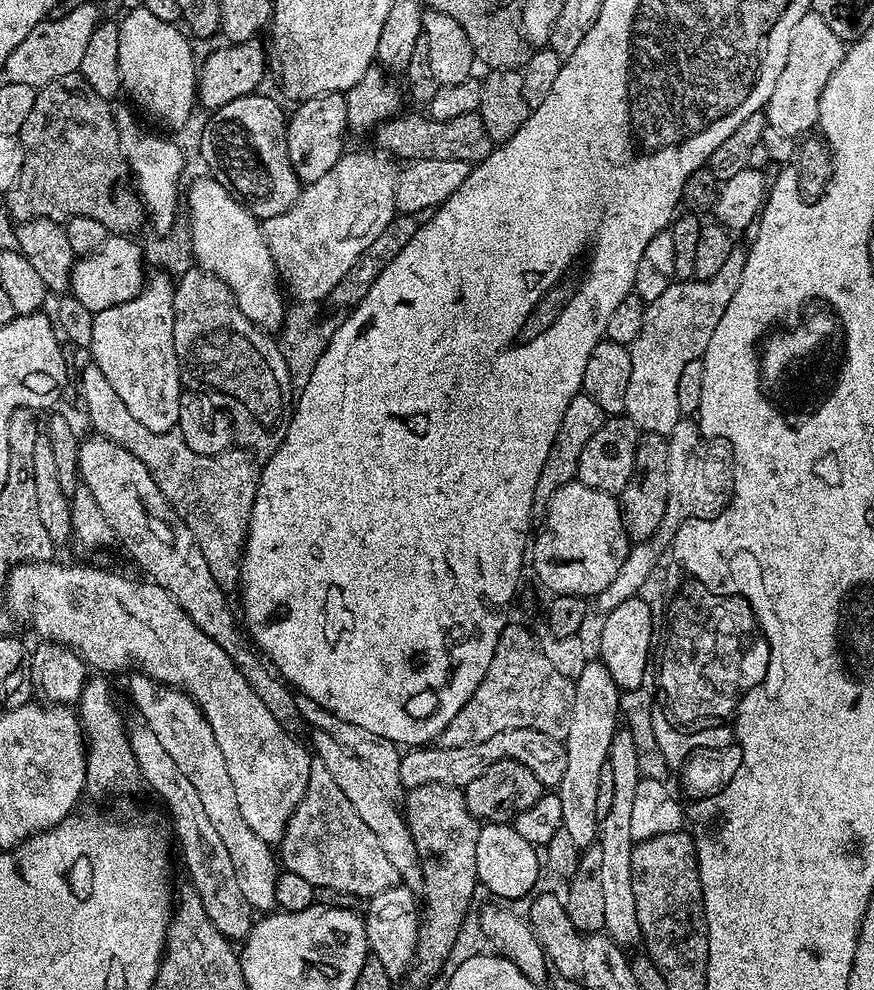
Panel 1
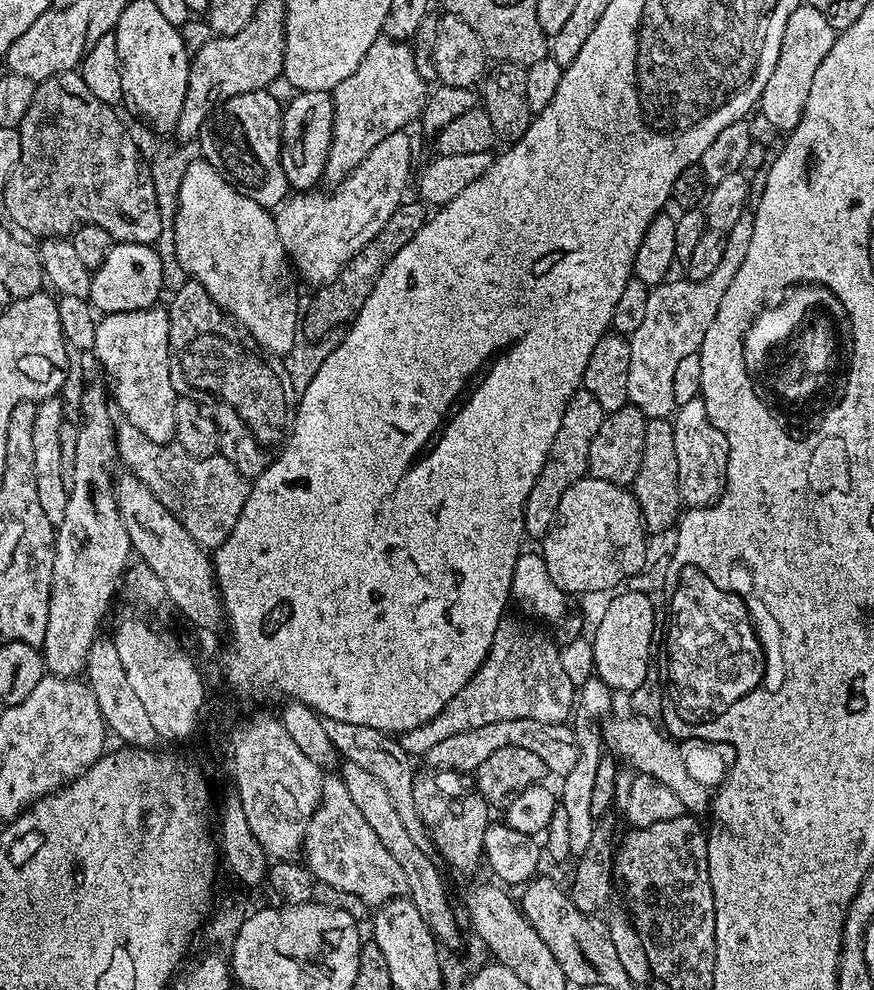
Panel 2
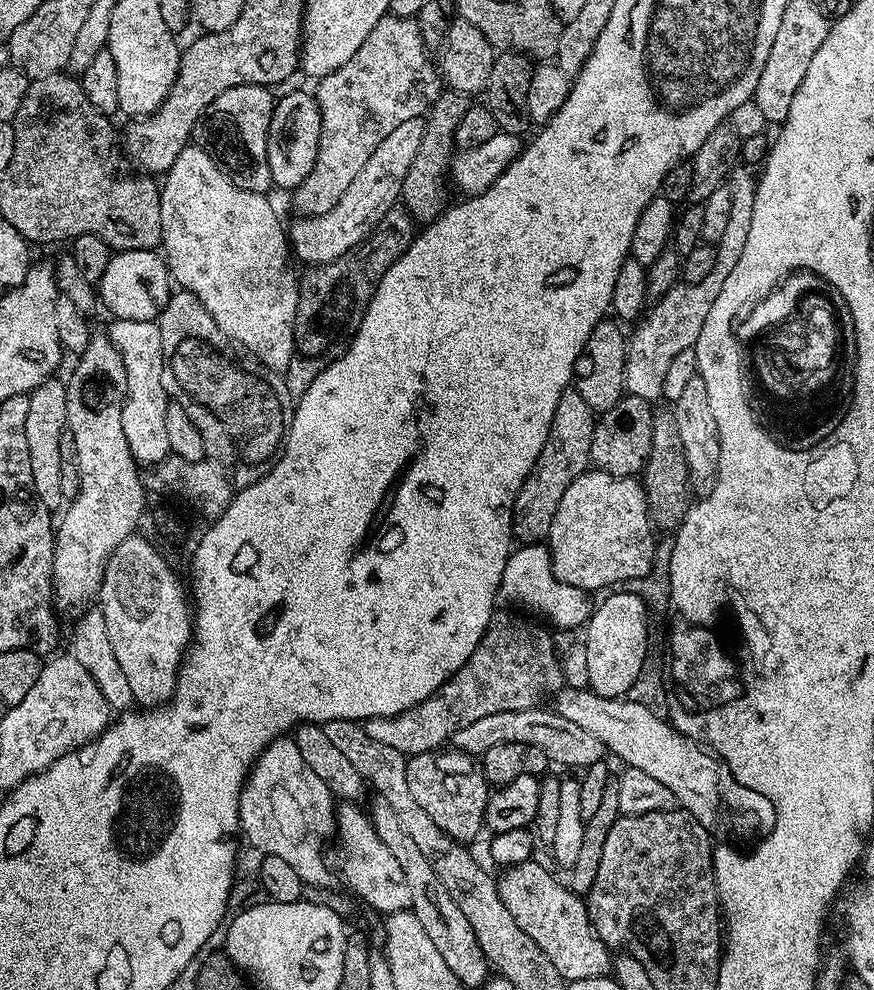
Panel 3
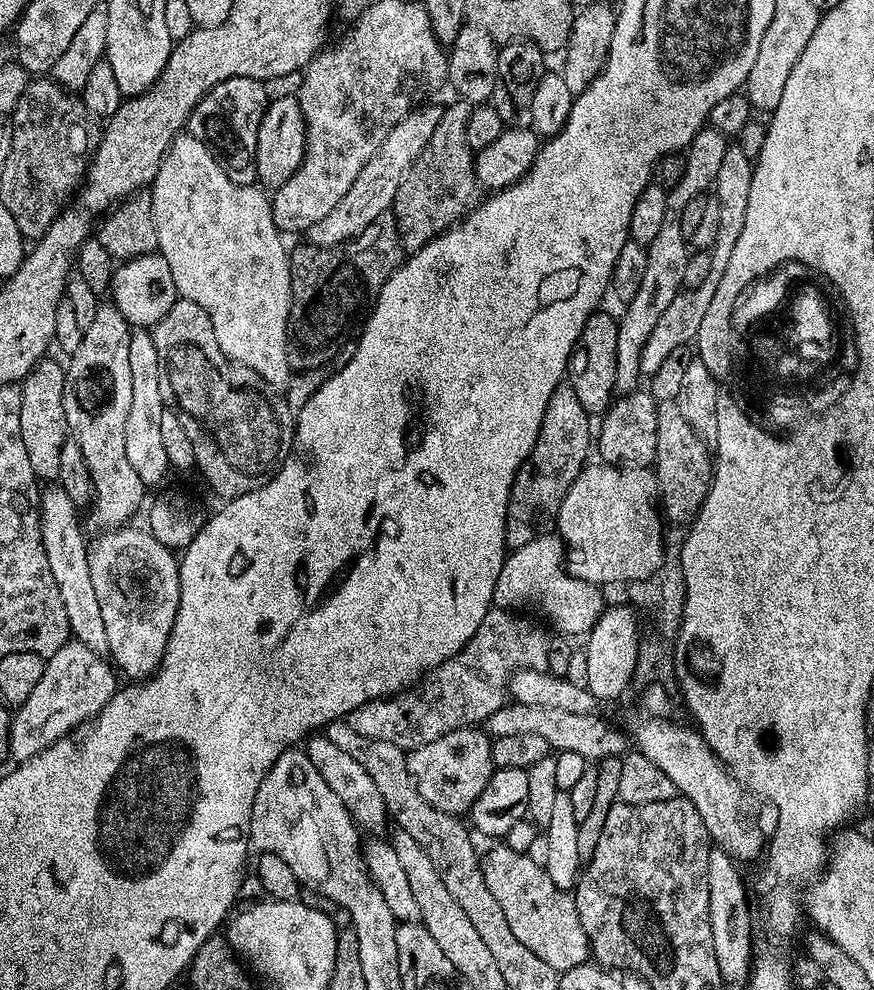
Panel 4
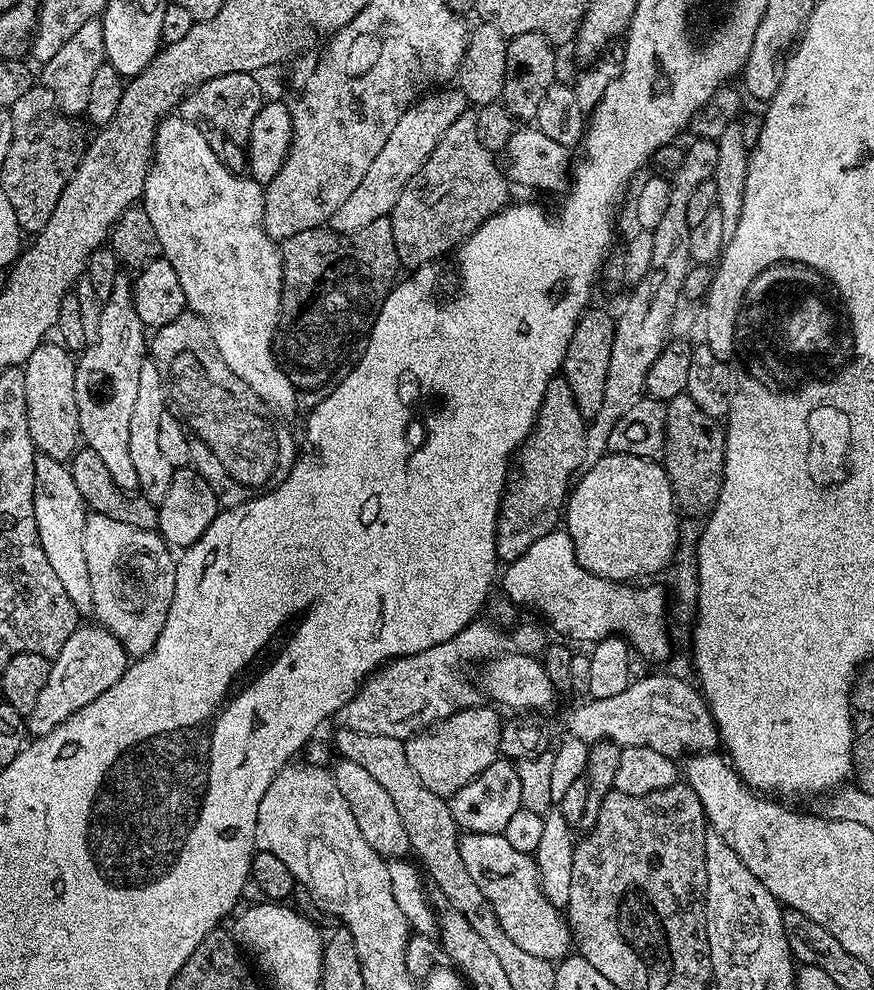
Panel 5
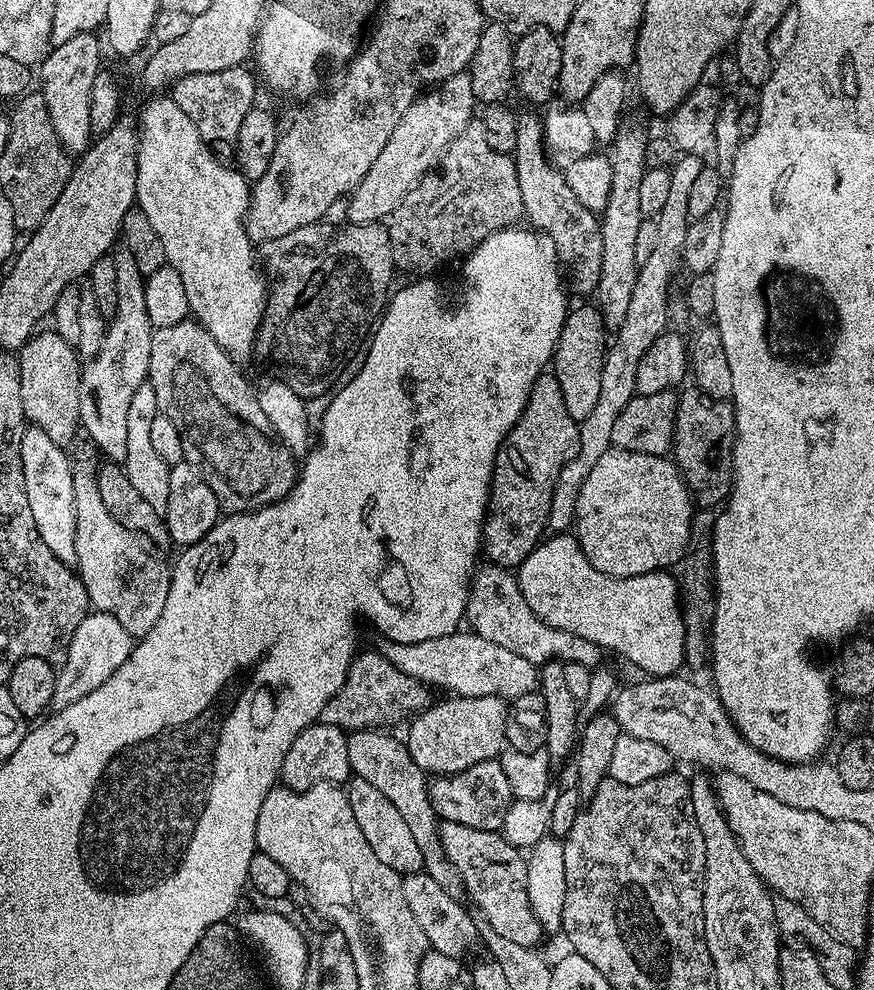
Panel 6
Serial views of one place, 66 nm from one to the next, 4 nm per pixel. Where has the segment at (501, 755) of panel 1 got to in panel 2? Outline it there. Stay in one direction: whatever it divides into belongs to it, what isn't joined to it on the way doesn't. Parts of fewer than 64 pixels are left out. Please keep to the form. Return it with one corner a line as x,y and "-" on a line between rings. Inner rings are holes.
514,718
510,722
490,722
486,726
478,726
474,730
466,730
462,734
453,734
443,742
430,746
430,750
422,757
429,769
445,772
472,774
494,750
502,750
506,746
514,746
522,750
530,750
556,778
563,778
574,770
576,761
576,733
567,723
551,724
550,722
534,722
530,718

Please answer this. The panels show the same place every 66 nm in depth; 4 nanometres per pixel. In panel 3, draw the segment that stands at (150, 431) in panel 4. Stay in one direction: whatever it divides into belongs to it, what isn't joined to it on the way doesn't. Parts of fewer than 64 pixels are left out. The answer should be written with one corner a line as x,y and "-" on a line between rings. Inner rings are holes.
113,319
112,329
106,334
122,354
126,366
128,393
122,406
122,431
137,465
155,466
170,454
170,442
166,438
166,410
169,398
162,386
162,334
156,320
126,321

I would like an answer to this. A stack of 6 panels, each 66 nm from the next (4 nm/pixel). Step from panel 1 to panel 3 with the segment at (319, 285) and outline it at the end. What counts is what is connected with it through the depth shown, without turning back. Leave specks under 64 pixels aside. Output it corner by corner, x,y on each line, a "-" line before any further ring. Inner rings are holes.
423,119
402,122
402,126
397,126
392,133
386,134
386,138
378,146
378,150
374,150
374,154
370,154
370,162
366,162
366,166
362,166
358,178
354,178
354,182
350,182
350,190
346,190
346,194
342,194
342,198
338,202
338,206
334,206
334,210
321,216
296,218
292,228
290,224
290,248
295,259
297,256
298,259
305,260
305,265
308,266
329,264
368,239
380,221
384,219
384,215
401,199
400,191
404,185
406,170
410,170
410,162
414,162
414,154
418,154
418,146
422,142
423,133

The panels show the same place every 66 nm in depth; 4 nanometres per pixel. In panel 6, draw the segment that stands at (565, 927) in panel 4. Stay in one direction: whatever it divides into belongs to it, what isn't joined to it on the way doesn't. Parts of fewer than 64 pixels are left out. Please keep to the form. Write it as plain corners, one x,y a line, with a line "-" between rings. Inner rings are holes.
440,820
439,826
442,850
460,876
466,896
468,892
476,903
475,911
484,915
483,923
492,928
494,934
502,934
502,938
510,938
510,942
518,942
518,946
535,949
542,929
526,894
528,861
521,849
510,846
499,832
474,830
449,820

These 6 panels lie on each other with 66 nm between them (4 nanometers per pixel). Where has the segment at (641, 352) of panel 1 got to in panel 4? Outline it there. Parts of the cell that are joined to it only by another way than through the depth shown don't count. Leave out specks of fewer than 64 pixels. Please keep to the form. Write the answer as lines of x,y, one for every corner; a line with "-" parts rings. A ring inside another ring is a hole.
737,142
729,143
725,157
722,158
721,169
718,170
718,178
714,185
714,199
719,202
719,228
715,242
708,250
711,256
710,273
702,285
697,288
681,289
680,293
675,296
674,301
670,302
669,306
666,306
666,310
664,310
661,317
658,318
658,323
654,326
650,338
647,339
646,346
643,347
642,360
639,363
641,375
651,376
656,373
658,368
662,366
663,359
665,359
671,351
687,347
690,343
695,341
698,328
702,326
702,319
706,314
707,307
710,306
711,299
714,298
715,291
718,290
718,285
722,282
726,267
730,263
732,254
734,254
734,247
738,243
738,239
742,235
742,229
746,224
746,207
750,198
750,185
753,181
753,170
753,159
745,156
744,151

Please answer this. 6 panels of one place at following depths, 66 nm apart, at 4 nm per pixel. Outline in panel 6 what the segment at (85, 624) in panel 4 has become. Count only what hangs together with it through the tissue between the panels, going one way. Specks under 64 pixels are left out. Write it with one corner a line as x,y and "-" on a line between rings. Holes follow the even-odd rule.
25,427
20,453
22,466
20,472
24,476
24,489
26,502
30,514
34,514
34,526
38,526
38,534
46,546
64,564
72,566
76,563
74,550
74,480
72,478
73,461
68,461
68,456
61,445
50,442
46,430

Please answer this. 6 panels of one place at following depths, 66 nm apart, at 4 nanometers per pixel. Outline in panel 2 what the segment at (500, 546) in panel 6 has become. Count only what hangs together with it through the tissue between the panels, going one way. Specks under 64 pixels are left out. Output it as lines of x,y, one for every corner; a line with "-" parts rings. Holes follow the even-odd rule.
578,390
570,398
562,414
562,426
558,426
558,434
552,439
546,462
524,503
524,531
529,537
542,538
548,533
556,517
562,494
566,494
566,490
574,481
585,479
590,442
594,442
594,434
598,434
598,426
602,426
605,415
602,406
594,402
594,394

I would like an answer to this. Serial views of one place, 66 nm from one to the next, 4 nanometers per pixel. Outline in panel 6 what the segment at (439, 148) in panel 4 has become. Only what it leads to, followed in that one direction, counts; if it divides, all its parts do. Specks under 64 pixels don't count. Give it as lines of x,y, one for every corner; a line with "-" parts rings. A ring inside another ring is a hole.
473,122
449,142
444,155
438,161
435,175
410,189
406,198
402,198
400,205
387,217
386,227
393,265
399,271
401,268
402,271
409,272
409,277
412,278
431,277
436,274
432,272
438,271
443,264
467,257
483,240
490,238
490,234
519,225
524,219
522,190
518,190
515,159
507,152
490,150
486,137
482,135
482,126

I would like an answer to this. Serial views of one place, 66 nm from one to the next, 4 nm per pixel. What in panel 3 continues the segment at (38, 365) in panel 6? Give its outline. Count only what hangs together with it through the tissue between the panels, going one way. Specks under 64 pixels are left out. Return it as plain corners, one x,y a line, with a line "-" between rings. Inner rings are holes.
53,378
39,384
28,396
30,411
26,414
25,426
26,447
30,449
30,474
34,474
34,490
38,498
50,510
63,509
66,504
62,492
61,441
62,434
68,426
67,393
65,381

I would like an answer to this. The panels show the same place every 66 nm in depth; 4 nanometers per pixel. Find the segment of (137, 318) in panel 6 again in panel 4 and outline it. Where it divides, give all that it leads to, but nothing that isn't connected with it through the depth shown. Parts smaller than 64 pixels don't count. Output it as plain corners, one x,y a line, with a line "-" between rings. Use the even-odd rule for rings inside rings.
100,302
97,306
97,313
94,322
90,326
84,328
84,337
82,338
82,346
78,346
76,352
71,353
67,357
66,367
64,370
64,409
66,410
66,422
71,439
76,440
78,446
81,447
82,456
85,458
86,464
89,466
90,476
92,478
93,498
90,505
89,516
86,516
87,523
94,527
100,528
96,530
111,530
113,528
122,528
129,523
128,520
136,511
145,503
144,492
146,486
142,482
142,478
138,478
138,473
134,470
134,466
130,466
130,458
126,458
126,418
130,418
130,402
134,394
134,386
130,378
130,338
132,337
133,329
130,327
127,318
125,318
112,302

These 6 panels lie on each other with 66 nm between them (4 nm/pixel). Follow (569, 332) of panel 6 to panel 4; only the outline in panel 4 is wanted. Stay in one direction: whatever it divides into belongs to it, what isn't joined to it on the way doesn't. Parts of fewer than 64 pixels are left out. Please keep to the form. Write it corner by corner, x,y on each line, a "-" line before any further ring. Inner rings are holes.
597,310
586,322
582,334
578,338
572,357
568,360
566,373
567,383
571,384
574,394
578,394
578,402
582,402
582,410
586,410
589,417
600,418
607,413
614,403
616,392
616,359
618,358
618,330
617,317
611,316
605,310

